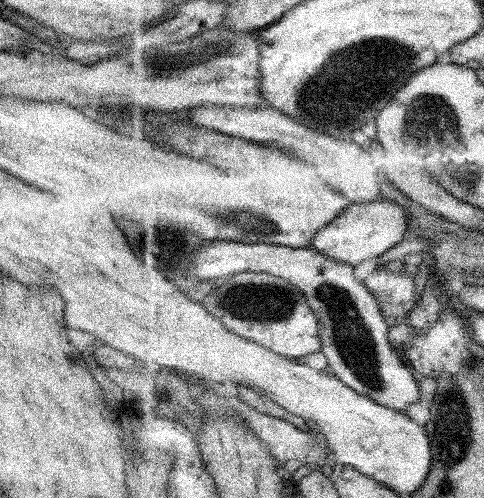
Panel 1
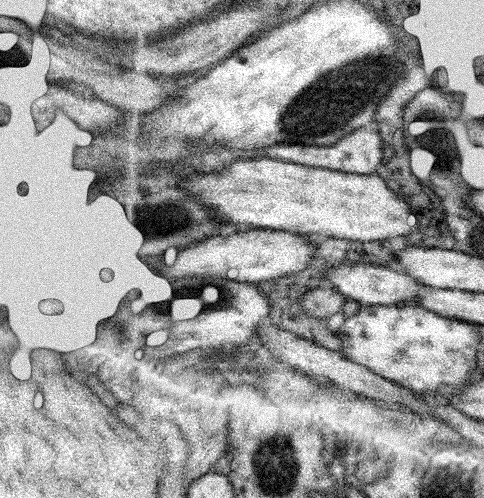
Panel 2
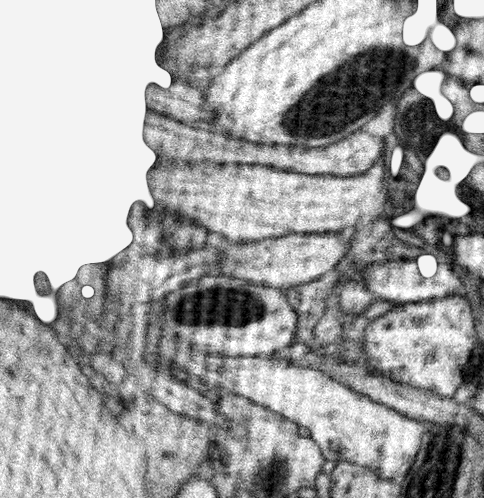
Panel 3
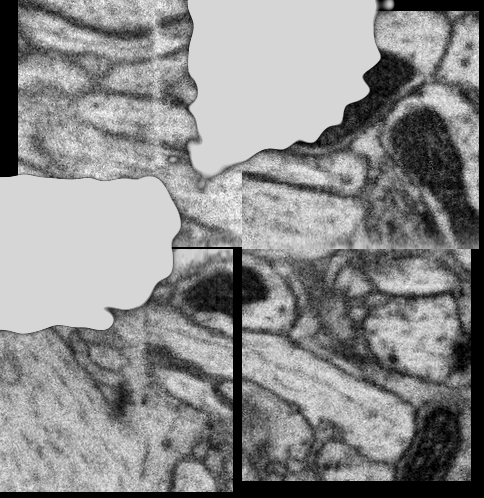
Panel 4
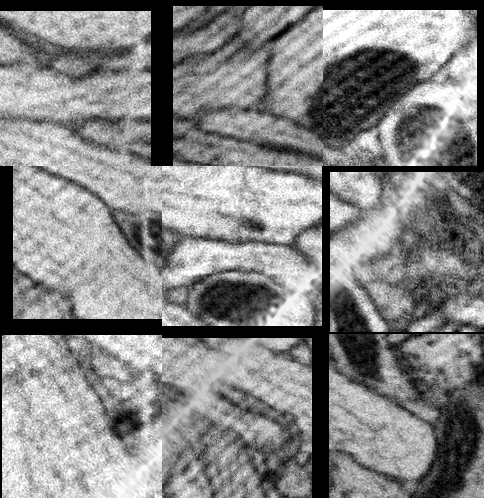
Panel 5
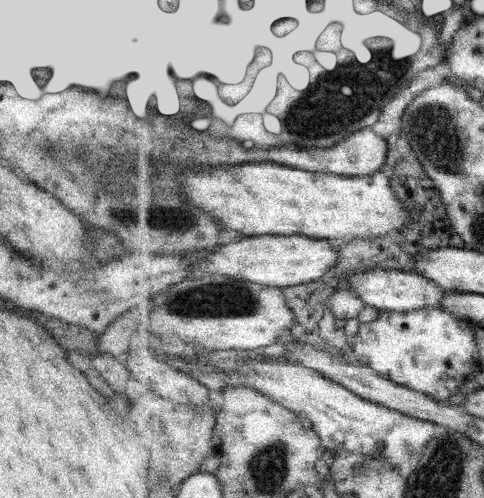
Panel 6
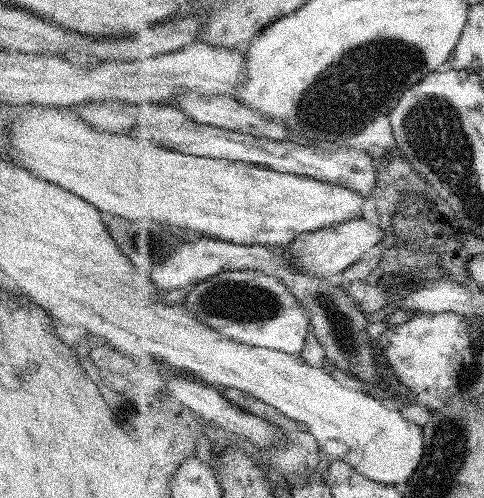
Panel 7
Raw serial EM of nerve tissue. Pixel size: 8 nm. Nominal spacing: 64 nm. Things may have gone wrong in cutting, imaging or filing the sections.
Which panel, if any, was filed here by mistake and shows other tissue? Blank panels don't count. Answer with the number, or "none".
none

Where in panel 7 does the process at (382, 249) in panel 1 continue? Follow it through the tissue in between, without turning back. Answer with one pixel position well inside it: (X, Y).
(334, 250)

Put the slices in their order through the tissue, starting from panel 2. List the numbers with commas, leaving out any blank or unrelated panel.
2, 6, 3, 4, 7, 5, 1

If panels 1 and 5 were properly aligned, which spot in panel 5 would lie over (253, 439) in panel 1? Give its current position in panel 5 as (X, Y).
(238, 436)

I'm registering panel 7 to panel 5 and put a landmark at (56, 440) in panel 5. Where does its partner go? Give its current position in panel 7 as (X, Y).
(60, 435)

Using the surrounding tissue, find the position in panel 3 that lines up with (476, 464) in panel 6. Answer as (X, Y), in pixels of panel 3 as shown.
(470, 466)

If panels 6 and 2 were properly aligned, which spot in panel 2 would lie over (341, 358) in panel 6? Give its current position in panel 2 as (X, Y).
(330, 354)

